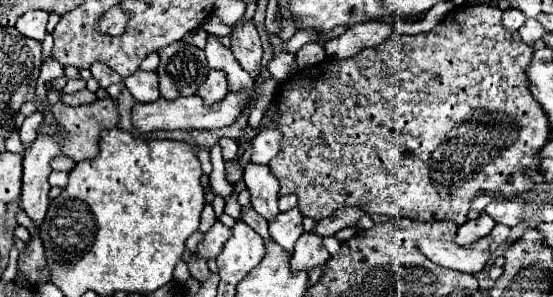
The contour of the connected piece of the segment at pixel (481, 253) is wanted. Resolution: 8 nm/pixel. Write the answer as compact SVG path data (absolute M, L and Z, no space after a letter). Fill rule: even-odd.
M497 224L483 240L471 244L471 246L457 246L455 242L443 242L443 240L419 240L419 250L427 254L429 260L435 264L441 264L451 270L477 274L481 272L489 258L509 242L509 228L503 224Z

